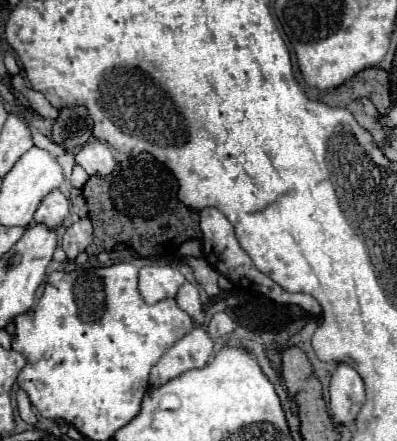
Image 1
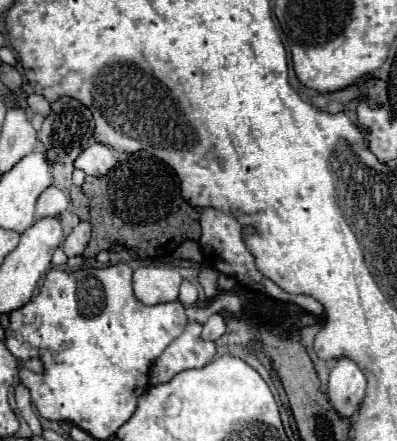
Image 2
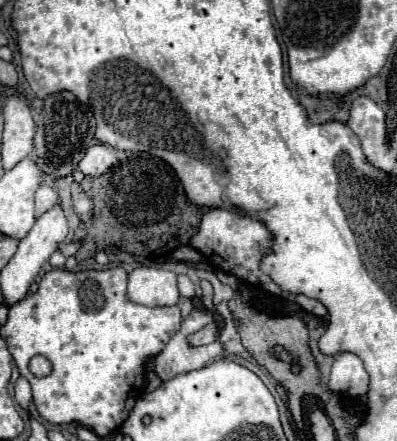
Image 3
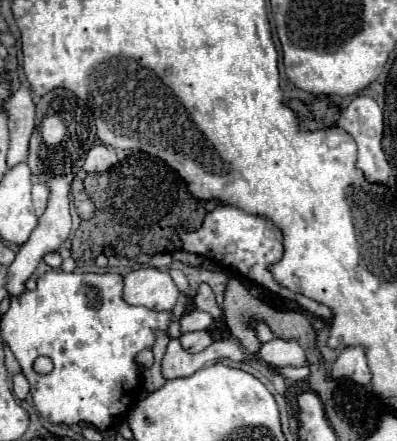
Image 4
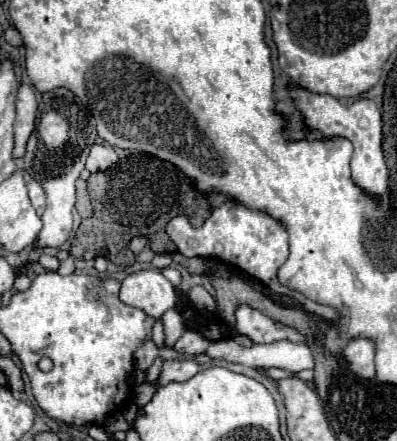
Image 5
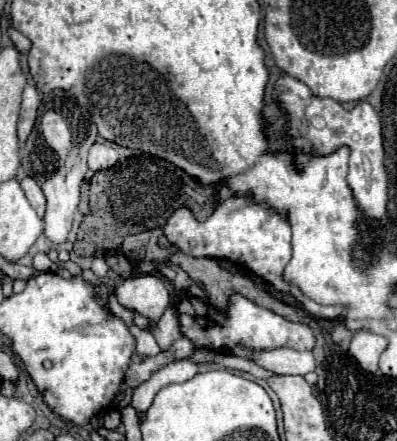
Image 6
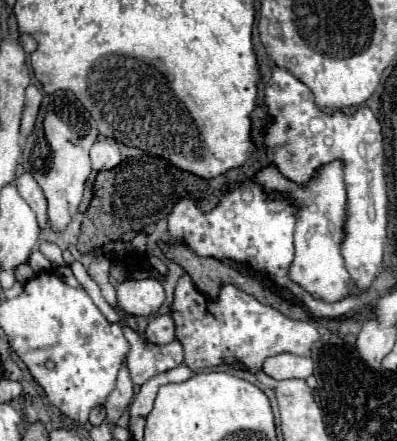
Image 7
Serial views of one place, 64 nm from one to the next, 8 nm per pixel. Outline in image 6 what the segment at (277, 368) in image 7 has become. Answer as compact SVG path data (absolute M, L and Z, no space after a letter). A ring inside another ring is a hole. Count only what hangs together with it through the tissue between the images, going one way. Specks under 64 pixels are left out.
M274 348L274 350L254 350L252 362L258 366L272 370L276 374L292 374L304 376L314 370L314 356L310 350L294 350L294 348Z

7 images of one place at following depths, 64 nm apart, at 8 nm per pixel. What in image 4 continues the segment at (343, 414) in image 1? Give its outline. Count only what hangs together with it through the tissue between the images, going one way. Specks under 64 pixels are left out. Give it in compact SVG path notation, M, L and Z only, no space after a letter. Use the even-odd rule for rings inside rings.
M352 346L352 348L344 348L340 352L340 356L336 358L334 366L332 366L332 378L334 380L352 380L360 386L370 386L370 368L366 364L366 356L364 356L364 348L362 346Z

